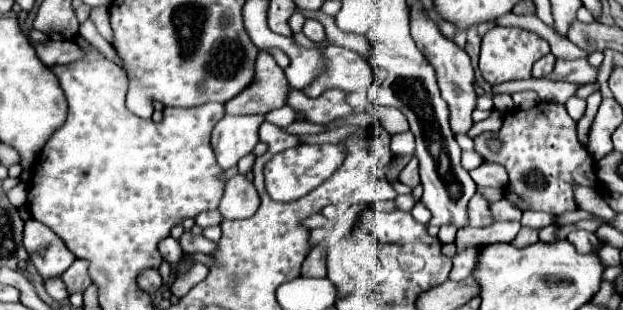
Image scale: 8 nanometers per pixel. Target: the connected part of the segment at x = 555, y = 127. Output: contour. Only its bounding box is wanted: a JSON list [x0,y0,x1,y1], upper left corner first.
[474,101,598,215]

